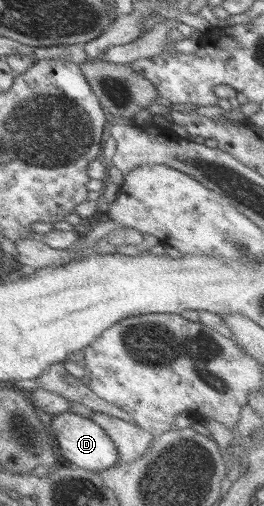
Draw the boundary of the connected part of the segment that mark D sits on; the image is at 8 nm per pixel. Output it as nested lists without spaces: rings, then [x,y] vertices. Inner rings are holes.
[[[63,412],[53,415],[51,426],[53,427],[53,437],[56,439],[57,446],[59,446],[59,452],[68,462],[68,465],[96,473],[119,463],[119,454],[117,454],[115,444],[109,438],[107,432],[89,418],[78,416],[72,412]]]

